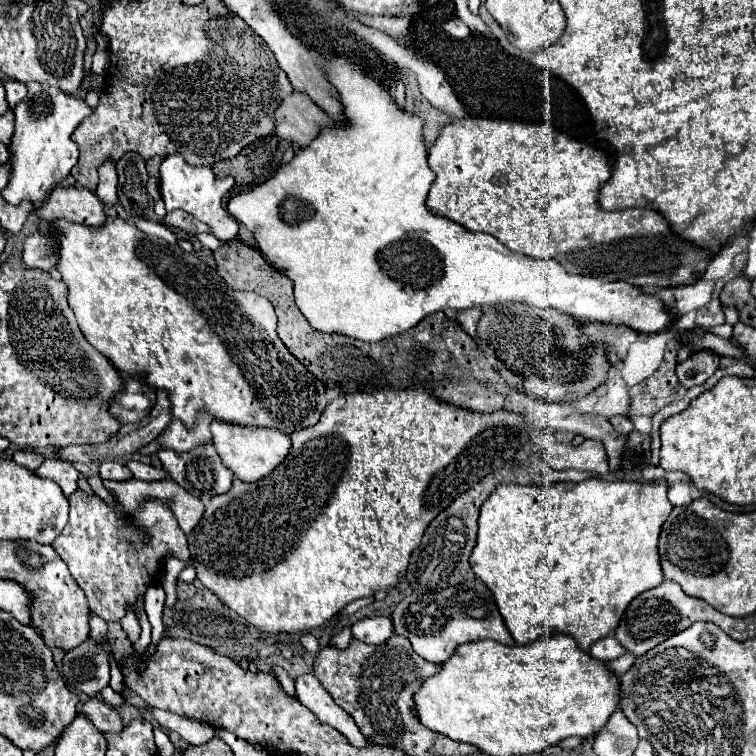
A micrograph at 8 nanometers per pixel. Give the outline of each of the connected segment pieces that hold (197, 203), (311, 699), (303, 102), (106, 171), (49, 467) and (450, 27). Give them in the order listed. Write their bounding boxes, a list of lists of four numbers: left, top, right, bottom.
[[161,154,239,242],[295,674,373,748],[275,92,335,148],[95,160,117,206],[35,460,79,496],[441,18,471,40]]

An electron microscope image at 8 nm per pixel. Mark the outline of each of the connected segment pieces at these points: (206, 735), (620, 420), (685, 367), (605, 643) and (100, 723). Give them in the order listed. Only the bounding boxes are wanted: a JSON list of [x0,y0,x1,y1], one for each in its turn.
[[149,708,213,744],[611,416,633,436],[677,352,719,388],[591,636,627,662],[81,700,123,732]]

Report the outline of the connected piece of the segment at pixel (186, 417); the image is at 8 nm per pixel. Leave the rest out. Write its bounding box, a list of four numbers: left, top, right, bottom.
[53,220,327,434]

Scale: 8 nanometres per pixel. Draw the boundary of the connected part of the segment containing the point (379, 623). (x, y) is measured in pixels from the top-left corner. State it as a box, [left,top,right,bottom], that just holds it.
[351,616,393,644]

